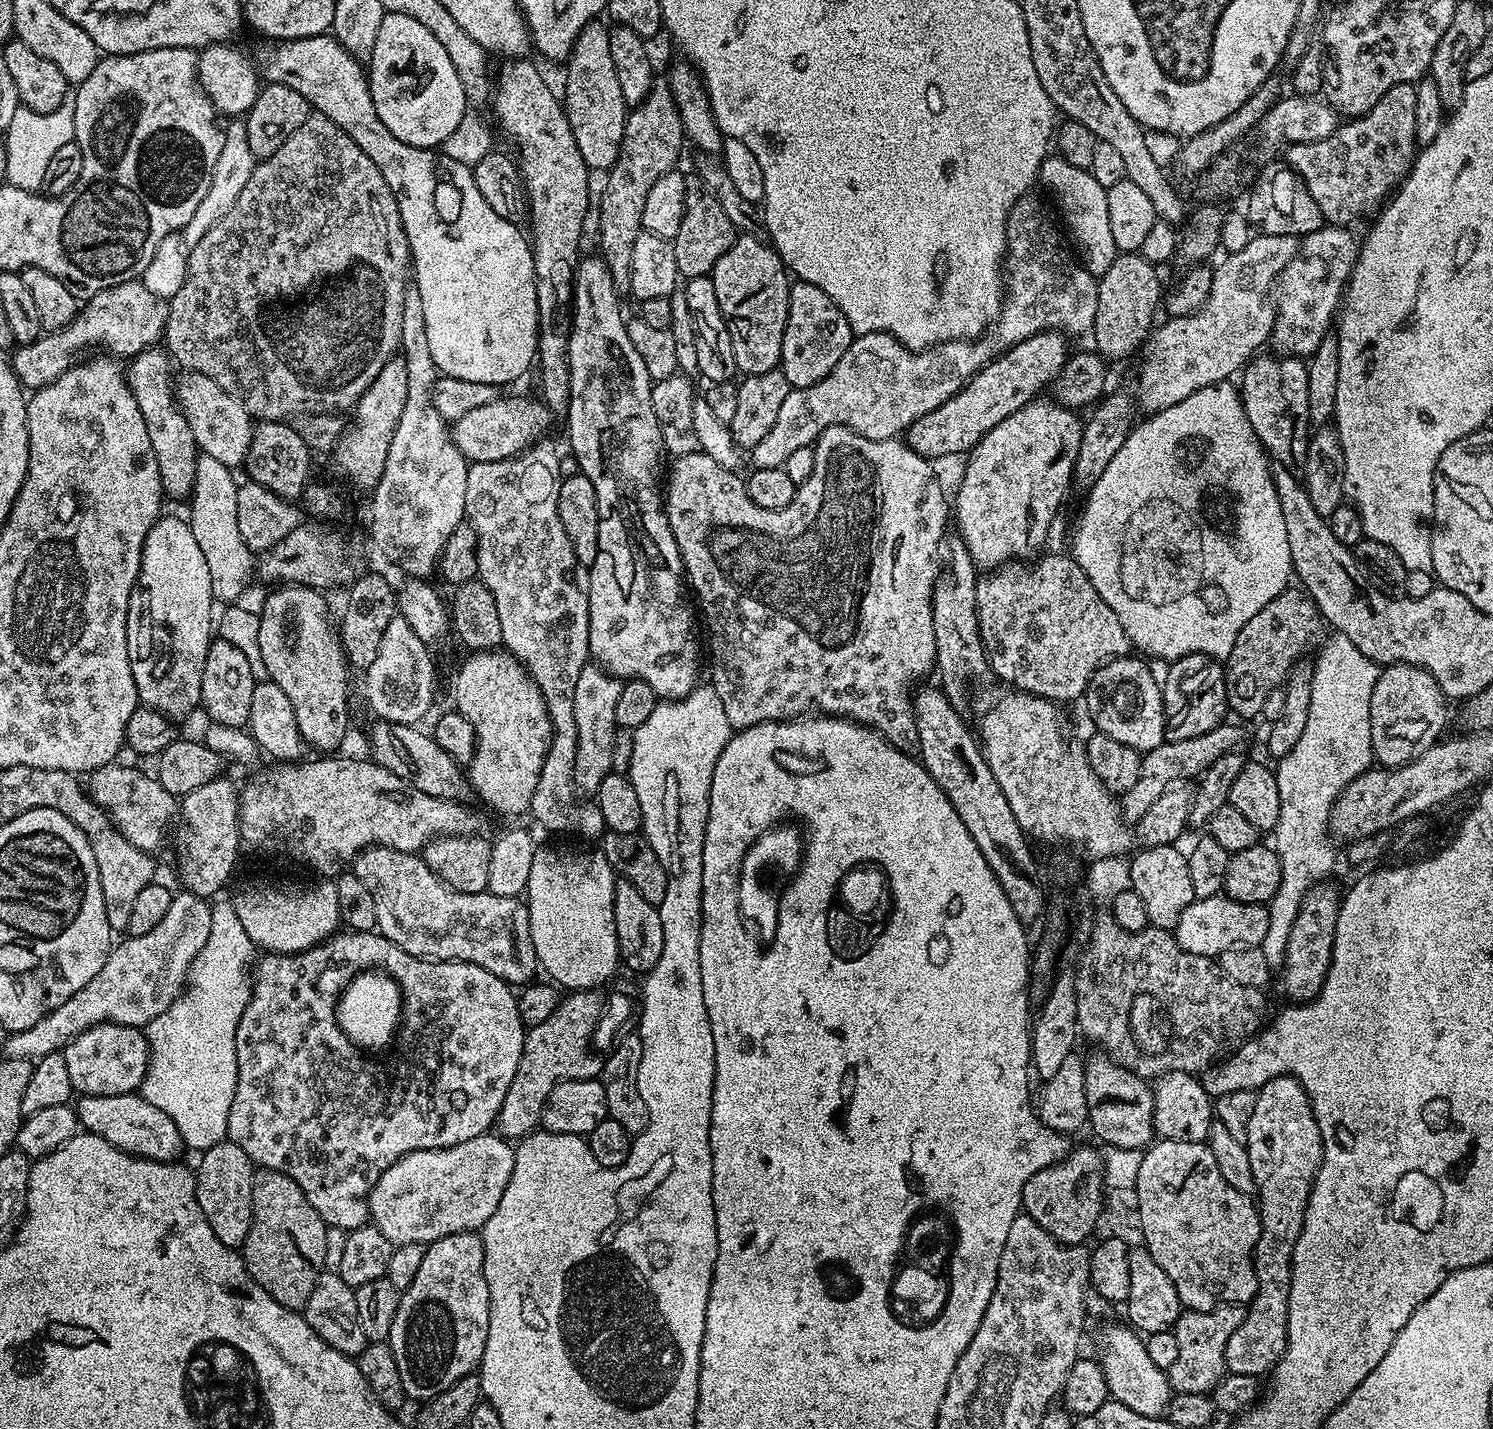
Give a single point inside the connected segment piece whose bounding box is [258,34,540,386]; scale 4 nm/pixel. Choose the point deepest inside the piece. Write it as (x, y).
(474, 271)

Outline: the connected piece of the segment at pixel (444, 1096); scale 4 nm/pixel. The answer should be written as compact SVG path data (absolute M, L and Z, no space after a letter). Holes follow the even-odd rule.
M351 930L337 931L336 935L329 936L321 944L315 944L312 948L307 948L305 952L273 952L269 951L264 957L257 959L254 964L252 977L252 993L250 994L250 1002L246 1006L246 1010L242 1014L242 1018L238 1022L238 1034L236 1035L236 1057L238 1058L238 1086L234 1090L234 1102L230 1102L230 1118L228 1119L228 1139L233 1144L242 1146L242 1150L246 1150L246 1154L252 1159L253 1165L260 1168L273 1168L279 1172L286 1173L290 1178L294 1178L294 1182L298 1182L298 1186L302 1186L302 1190L306 1194L306 1198L310 1202L310 1206L314 1206L314 1210L318 1210L318 1214L324 1219L325 1224L333 1228L342 1228L351 1230L360 1228L364 1224L369 1223L367 1198L372 1193L372 1187L376 1185L376 1179L390 1167L394 1162L398 1162L398 1158L402 1158L411 1152L418 1150L434 1150L435 1148L453 1148L462 1142L470 1142L470 1138L478 1138L485 1135L495 1125L496 1115L502 1110L502 1102L506 1098L506 1090L510 1090L510 1082L514 1082L514 1074L518 1074L518 1062L522 1058L522 1046L526 1035L526 1026L520 1017L520 1011L516 1005L517 993L514 991L513 985L507 984L502 978L498 978L498 974L490 974L490 970L486 970L477 964L471 964L465 960L425 960L422 956L415 956L406 950L402 950L402 946L398 946L394 942L390 942L379 931L375 932L354 932ZM379 970L386 976L390 976L392 981L400 988L400 998L402 1001L402 1011L400 1014L400 1022L398 1031L394 1037L394 1045L396 1044L396 1061L392 1064L392 1076L380 1064L375 1064L372 1060L367 1060L363 1056L361 1049L352 1043L352 1040L343 1030L336 1020L336 1001L340 999L341 992L344 987L360 975L361 972L370 972Z

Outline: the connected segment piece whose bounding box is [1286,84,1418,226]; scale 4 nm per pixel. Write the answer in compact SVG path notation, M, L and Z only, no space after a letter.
M1411 84L1394 86L1389 92L1382 94L1380 101L1368 111L1367 116L1357 116L1341 123L1340 127L1334 130L1334 134L1330 134L1330 138L1322 138L1322 142L1287 145L1288 167L1300 175L1306 190L1310 190L1310 198L1318 202L1318 210L1322 210L1324 219L1329 225L1355 225L1355 220L1363 212L1370 211L1372 204L1379 205L1412 169L1412 162L1416 159L1418 151L1414 134L1415 93L1415 87Z

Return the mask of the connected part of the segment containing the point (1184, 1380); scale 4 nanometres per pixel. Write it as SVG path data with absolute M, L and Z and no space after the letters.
M1219 1304L1209 1312L1181 1311L1174 1329L1178 1338L1178 1358L1175 1359L1174 1366L1166 1370L1166 1382L1173 1393L1208 1394L1224 1379L1226 1342L1230 1342L1230 1334L1242 1326L1244 1314L1245 1309L1238 1304Z

